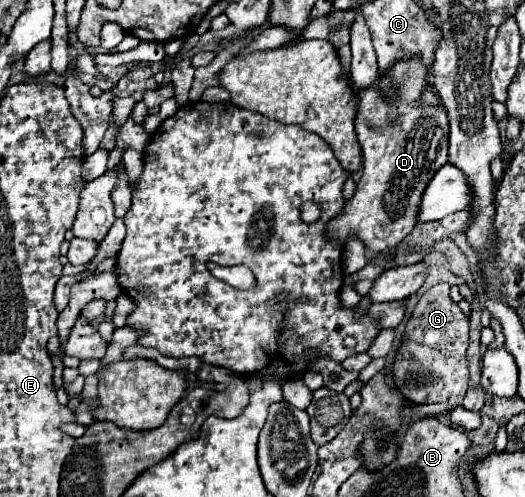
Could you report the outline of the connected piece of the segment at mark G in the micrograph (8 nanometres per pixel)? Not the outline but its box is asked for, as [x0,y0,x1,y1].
[392,284,470,404]

